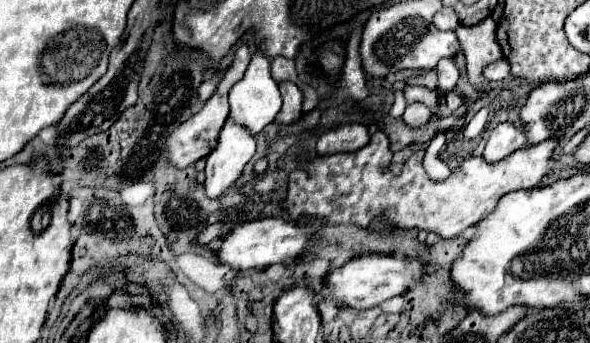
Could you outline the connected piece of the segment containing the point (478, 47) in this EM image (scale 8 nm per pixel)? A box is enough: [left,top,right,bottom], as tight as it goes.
[455,18,503,90]

